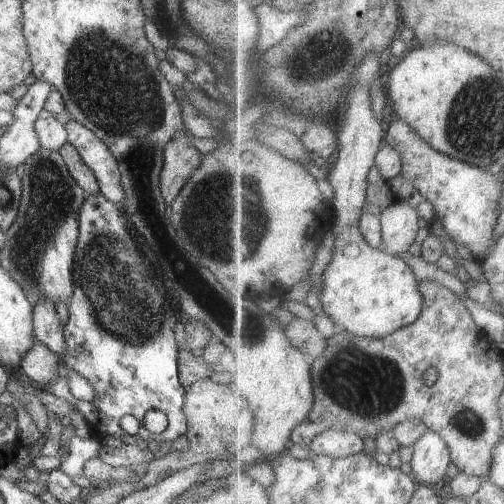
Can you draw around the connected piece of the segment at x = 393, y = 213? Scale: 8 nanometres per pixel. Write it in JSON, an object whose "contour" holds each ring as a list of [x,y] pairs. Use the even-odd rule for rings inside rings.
{"contour":[[[398,203],[382,210],[384,250],[393,255],[407,253],[418,240],[423,220],[416,207],[410,203]]]}

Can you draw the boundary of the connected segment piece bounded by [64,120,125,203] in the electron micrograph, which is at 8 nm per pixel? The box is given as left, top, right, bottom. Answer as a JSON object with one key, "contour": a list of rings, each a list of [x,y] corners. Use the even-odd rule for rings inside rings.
{"contour":[[[70,120],[64,125],[64,128],[67,130],[67,142],[74,145],[84,164],[92,171],[98,183],[99,192],[113,203],[122,202],[125,192],[121,185],[119,164],[114,156],[112,156],[110,150],[108,150],[108,147],[91,130],[88,130],[88,128],[79,122]]]}

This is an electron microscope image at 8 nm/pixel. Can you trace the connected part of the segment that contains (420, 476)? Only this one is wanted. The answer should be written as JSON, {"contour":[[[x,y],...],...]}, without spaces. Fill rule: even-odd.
{"contour":[[[429,431],[415,444],[412,468],[420,485],[445,489],[453,452],[446,439],[436,431]]]}

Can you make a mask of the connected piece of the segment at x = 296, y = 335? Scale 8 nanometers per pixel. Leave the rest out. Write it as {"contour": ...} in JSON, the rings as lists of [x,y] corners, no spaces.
{"contour":[[[296,317],[286,326],[286,334],[294,346],[303,350],[311,359],[321,357],[329,345],[329,339],[319,330],[316,320]]]}

